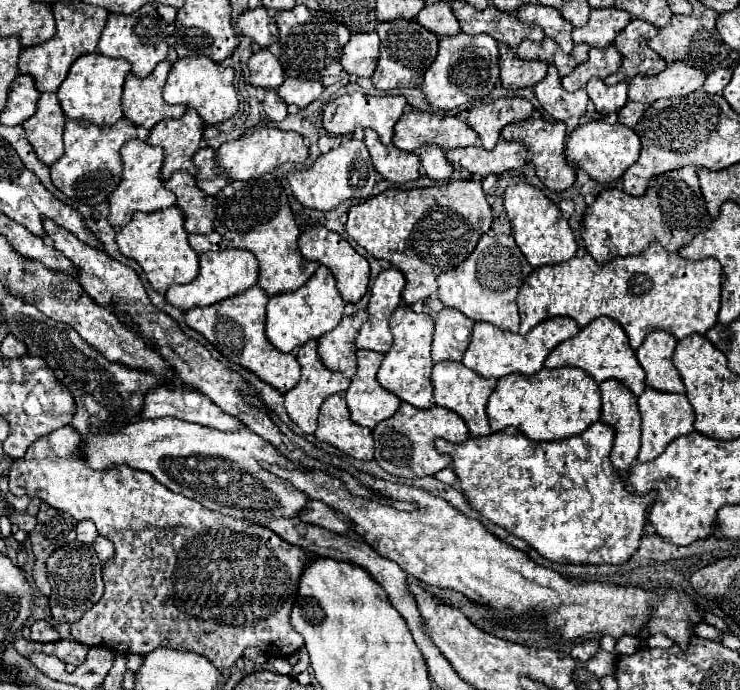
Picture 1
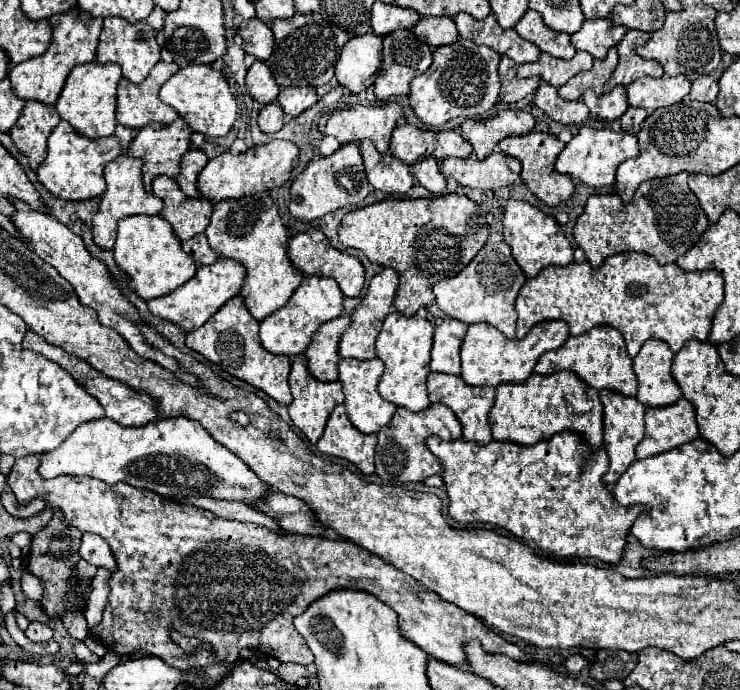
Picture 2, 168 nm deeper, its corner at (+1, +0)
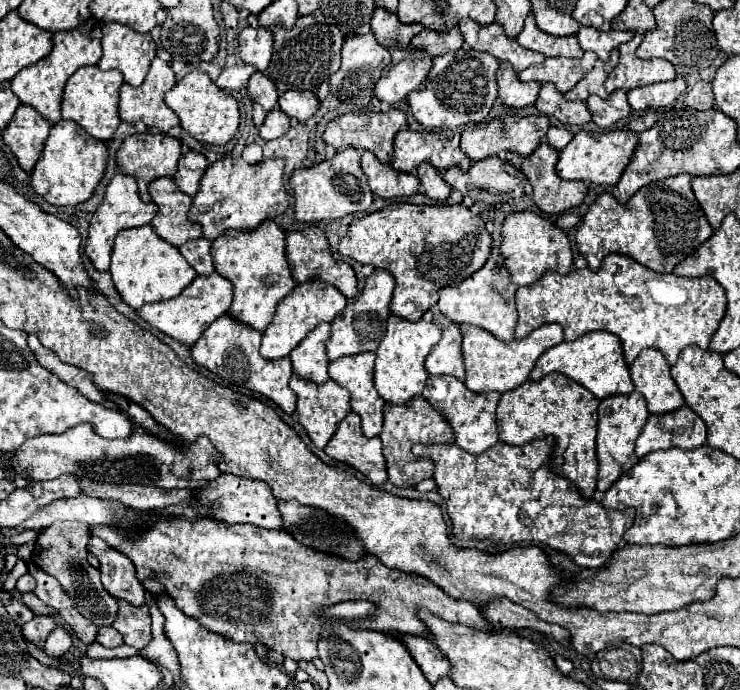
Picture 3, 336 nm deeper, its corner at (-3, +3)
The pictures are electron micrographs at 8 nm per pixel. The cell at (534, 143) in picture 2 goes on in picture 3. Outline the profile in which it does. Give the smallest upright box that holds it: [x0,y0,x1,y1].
[504,143,586,213]

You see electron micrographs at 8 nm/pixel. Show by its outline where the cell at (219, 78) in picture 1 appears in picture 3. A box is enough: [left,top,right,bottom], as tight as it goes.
[166,69,240,145]

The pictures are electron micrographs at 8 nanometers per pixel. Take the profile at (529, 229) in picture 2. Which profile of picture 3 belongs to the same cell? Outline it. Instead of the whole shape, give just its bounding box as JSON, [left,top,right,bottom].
[500,211,572,285]

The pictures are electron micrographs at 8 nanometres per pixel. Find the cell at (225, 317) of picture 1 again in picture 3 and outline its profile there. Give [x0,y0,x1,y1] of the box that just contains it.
[190,313,296,413]

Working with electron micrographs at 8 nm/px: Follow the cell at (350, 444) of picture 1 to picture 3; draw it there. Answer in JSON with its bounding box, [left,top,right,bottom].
[324,411,388,485]

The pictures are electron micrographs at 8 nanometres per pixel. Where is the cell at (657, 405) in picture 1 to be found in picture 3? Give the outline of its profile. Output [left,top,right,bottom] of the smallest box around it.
[636,407,706,457]

